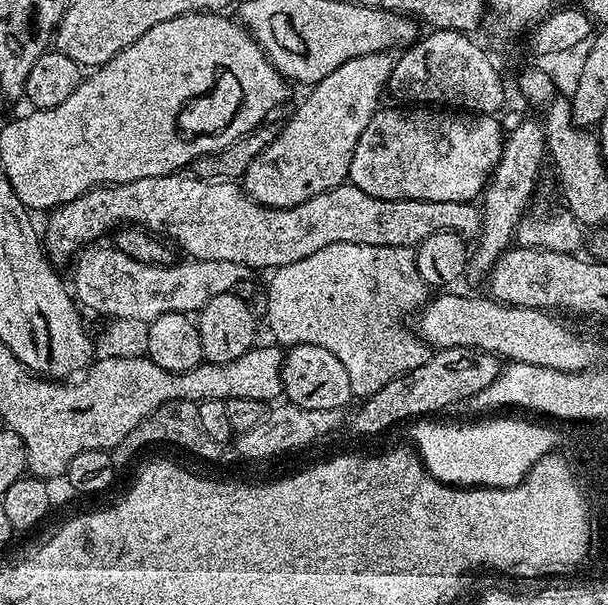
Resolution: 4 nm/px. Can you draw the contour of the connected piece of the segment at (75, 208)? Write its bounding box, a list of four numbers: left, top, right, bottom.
[43,173,481,269]

